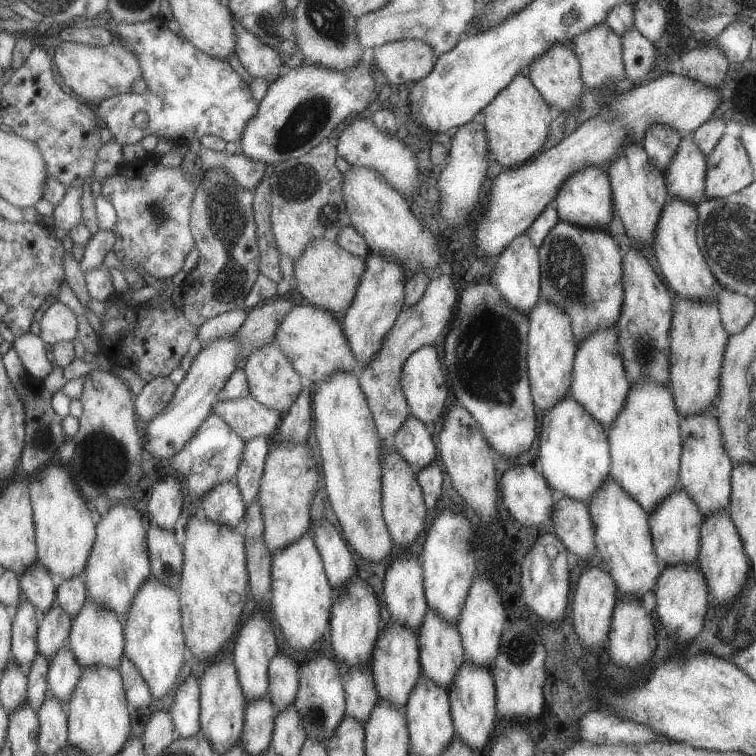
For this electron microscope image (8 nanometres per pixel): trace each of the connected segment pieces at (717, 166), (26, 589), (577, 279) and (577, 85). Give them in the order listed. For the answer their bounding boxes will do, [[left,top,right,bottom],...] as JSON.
[[704,135,755,198],[19,561,58,614],[539,219,624,344],[526,43,586,118]]

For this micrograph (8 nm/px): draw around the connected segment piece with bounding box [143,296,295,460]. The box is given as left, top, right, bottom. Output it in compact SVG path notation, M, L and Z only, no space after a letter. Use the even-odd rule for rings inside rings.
M276 296L274 299L247 310L247 318L237 333L226 334L214 342L203 345L193 359L184 380L177 386L168 406L154 419L148 421L146 426L143 426L143 436L146 438L143 448L150 456L170 460L184 448L206 417L213 412L217 394L224 388L228 378L234 374L236 369L244 368L245 358L255 348L275 342L275 334L280 323L294 307L292 300L285 296Z

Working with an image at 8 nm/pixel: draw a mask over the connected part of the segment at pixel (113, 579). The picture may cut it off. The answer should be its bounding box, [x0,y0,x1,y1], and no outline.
[82,504,152,622]

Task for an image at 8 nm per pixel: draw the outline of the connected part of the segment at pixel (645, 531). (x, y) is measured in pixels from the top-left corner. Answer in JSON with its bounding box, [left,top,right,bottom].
[587,476,660,596]

